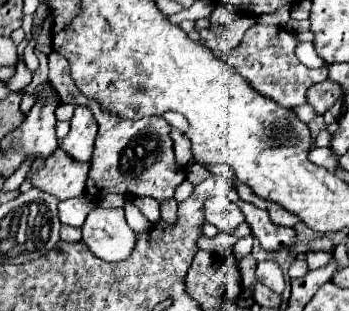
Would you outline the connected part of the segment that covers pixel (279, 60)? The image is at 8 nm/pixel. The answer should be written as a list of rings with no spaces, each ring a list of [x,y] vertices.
[[[256,23],[244,33],[240,45],[234,49],[234,63],[232,63],[234,71],[240,73],[252,89],[256,89],[260,95],[276,101],[280,107],[292,109],[296,105],[304,105],[308,87],[328,79],[328,67],[320,67],[320,71],[314,71],[314,69],[308,69],[306,65],[302,65],[294,55],[296,45],[298,45],[298,41],[296,41],[294,33],[290,33],[282,27]]]

